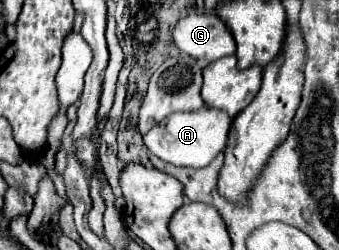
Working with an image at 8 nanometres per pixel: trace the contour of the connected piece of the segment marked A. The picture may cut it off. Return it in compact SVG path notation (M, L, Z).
M199 108L193 112L175 112L169 114L163 122L155 124L145 136L143 142L149 152L169 164L175 166L191 166L191 168L205 168L209 162L225 148L227 134L231 128L231 118L227 112L219 108Z

